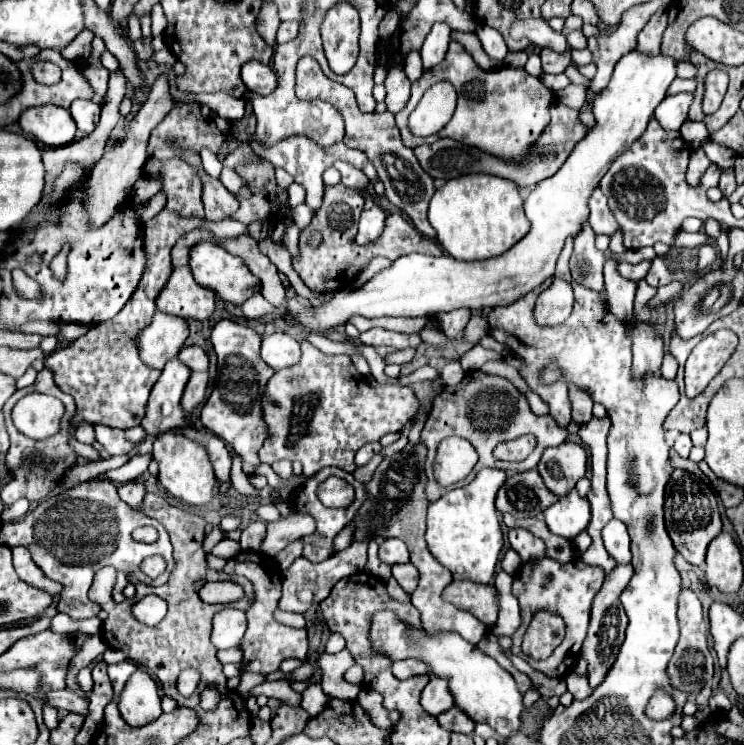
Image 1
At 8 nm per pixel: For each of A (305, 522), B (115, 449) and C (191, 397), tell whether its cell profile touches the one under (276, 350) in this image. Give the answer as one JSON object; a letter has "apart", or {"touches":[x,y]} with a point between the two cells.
{"A":"apart","B":"apart","C":"apart"}

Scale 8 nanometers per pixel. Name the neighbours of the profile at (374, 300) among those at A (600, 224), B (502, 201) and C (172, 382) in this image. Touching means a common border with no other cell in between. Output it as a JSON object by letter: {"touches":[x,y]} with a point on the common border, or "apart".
{"A":{"touches":[588,202]},"B":{"touches":[501,253]},"C":"apart"}

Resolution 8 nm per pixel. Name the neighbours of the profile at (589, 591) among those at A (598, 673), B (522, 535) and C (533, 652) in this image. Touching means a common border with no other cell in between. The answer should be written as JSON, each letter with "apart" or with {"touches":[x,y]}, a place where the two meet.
{"A":{"touches":[589,616]},"B":{"touches":[533,559]},"C":{"touches":[555,647]}}

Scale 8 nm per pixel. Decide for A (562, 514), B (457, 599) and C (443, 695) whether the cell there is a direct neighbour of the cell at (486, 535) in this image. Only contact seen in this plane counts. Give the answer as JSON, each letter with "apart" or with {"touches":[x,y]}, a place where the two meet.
{"A":"apart","B":{"touches":[472,581]},"C":"apart"}

